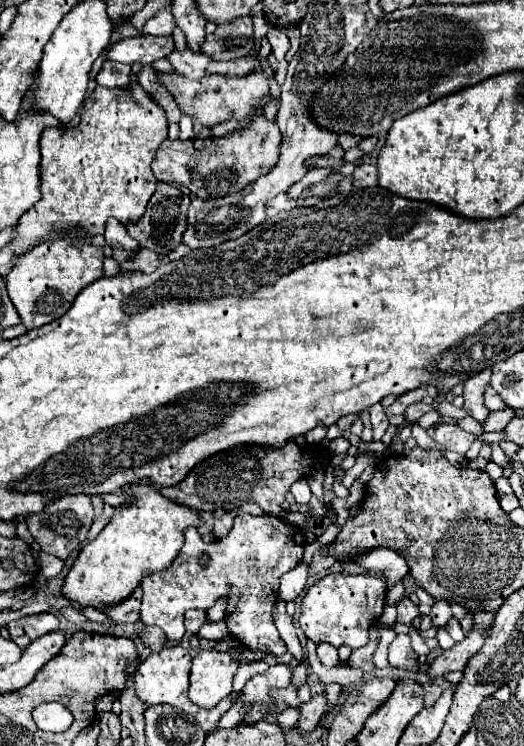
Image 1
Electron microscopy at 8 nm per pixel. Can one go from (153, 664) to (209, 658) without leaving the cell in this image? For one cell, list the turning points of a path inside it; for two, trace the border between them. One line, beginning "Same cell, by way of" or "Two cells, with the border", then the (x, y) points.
Two cells, with the border (194, 653), (187, 692), (190, 701), (200, 707), (212, 708), (232, 693)

